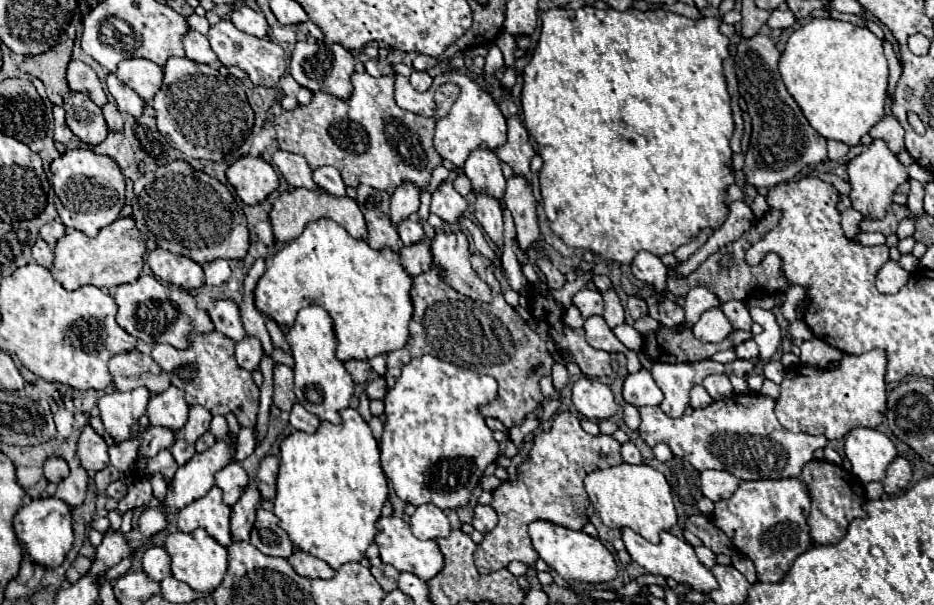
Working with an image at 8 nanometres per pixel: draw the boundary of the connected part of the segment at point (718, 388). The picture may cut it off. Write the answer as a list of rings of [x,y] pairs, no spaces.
[[[709,375],[703,381],[703,387],[711,395],[711,399],[721,399],[721,397],[731,397],[733,395],[733,385],[729,383],[727,375]]]

